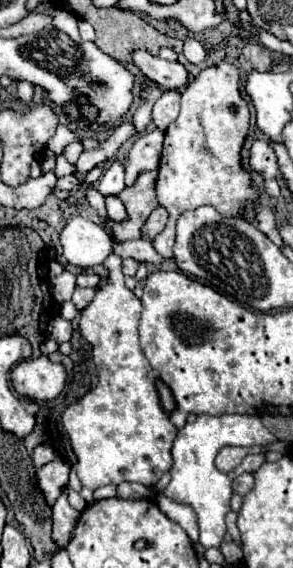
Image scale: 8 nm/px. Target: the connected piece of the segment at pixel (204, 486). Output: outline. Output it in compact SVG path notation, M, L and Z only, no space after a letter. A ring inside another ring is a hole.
M202 414L196 418L194 424L186 424L178 432L172 446L172 458L174 458L174 466L170 470L172 480L166 486L164 496L168 496L178 504L194 508L198 516L198 530L200 530L198 542L204 548L212 548L212 546L220 548L224 540L226 534L224 516L230 512L230 498L234 494L232 480L244 472L256 472L264 464L264 454L248 454L236 470L224 474L214 466L216 454L224 446L264 446L264 438L266 444L276 442L276 436L268 432L264 426L260 426L258 416L242 416L242 414L224 414L224 416Z

